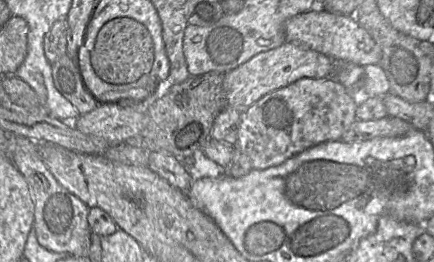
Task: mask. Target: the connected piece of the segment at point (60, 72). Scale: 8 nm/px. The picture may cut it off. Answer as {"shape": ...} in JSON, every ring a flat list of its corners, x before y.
{"shape":[[67,54,52,64,52,75,56,88,81,114,93,111,98,102,86,89,78,67,77,59]]}

